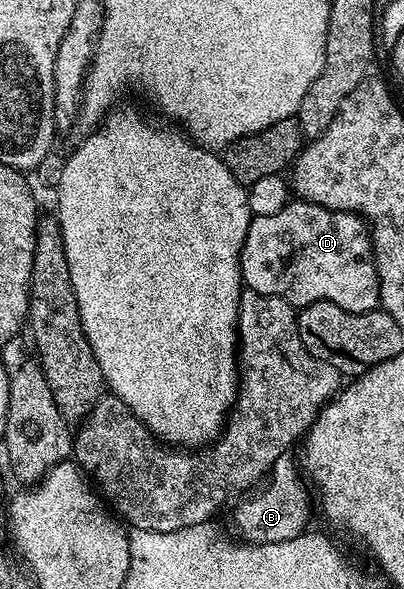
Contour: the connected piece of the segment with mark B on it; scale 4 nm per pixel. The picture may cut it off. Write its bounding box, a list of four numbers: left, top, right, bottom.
[232,451,312,544]

